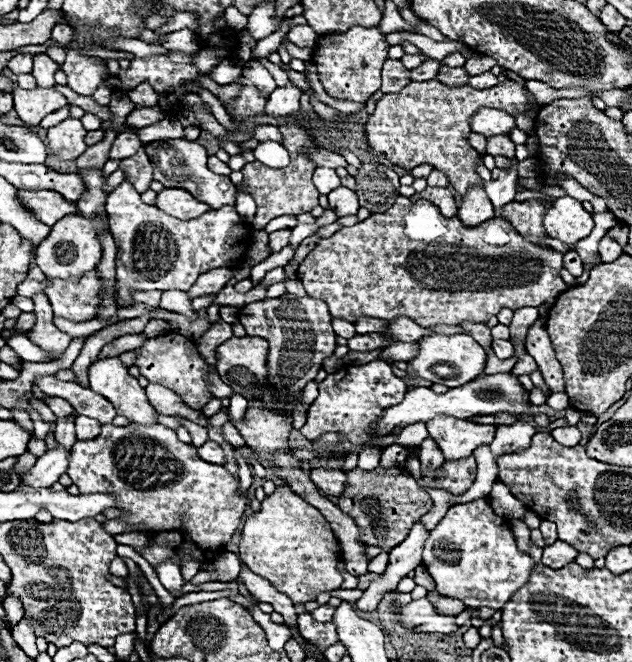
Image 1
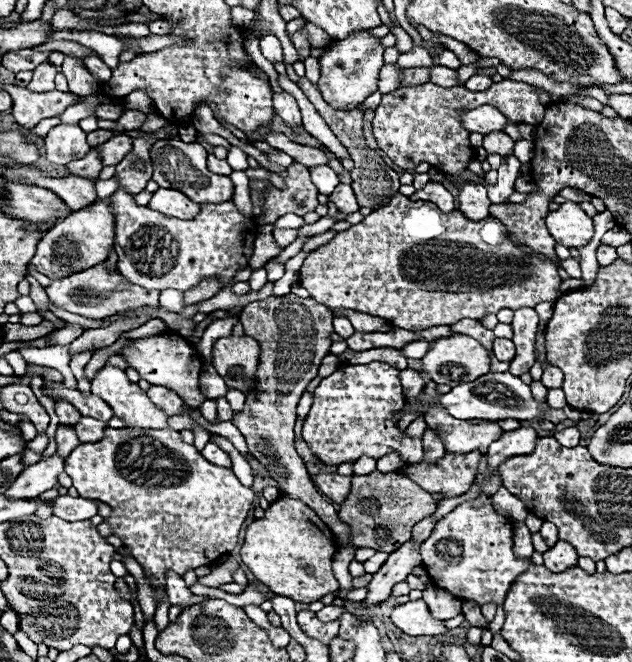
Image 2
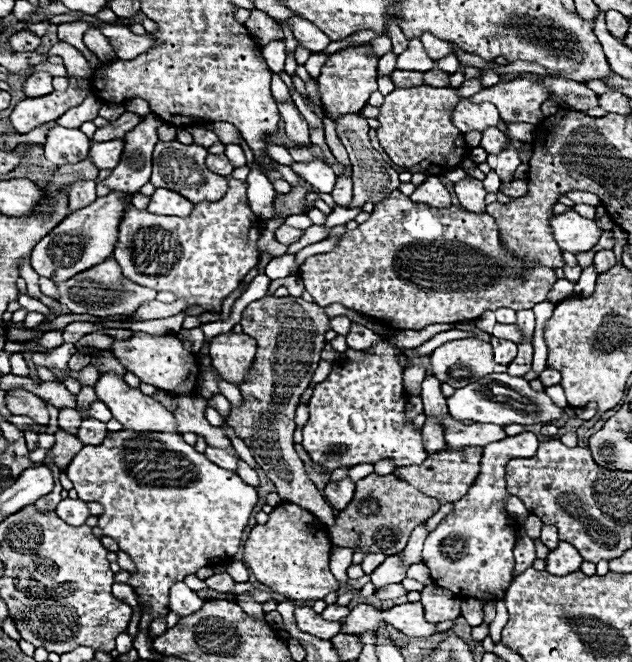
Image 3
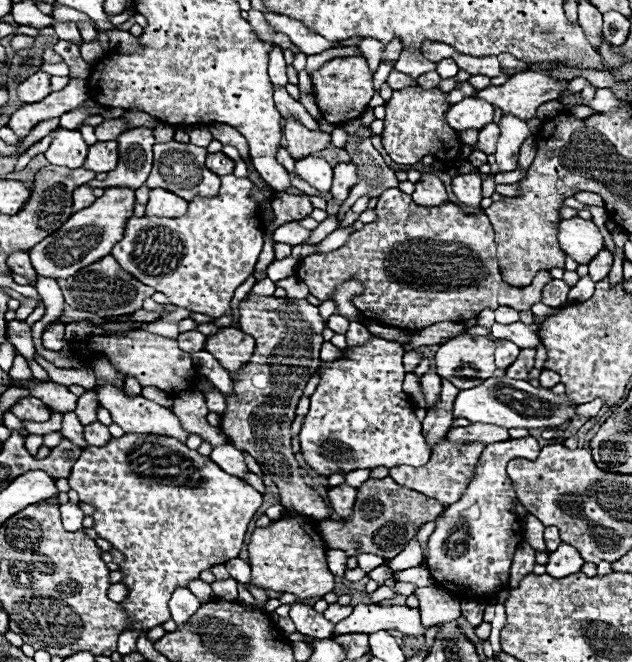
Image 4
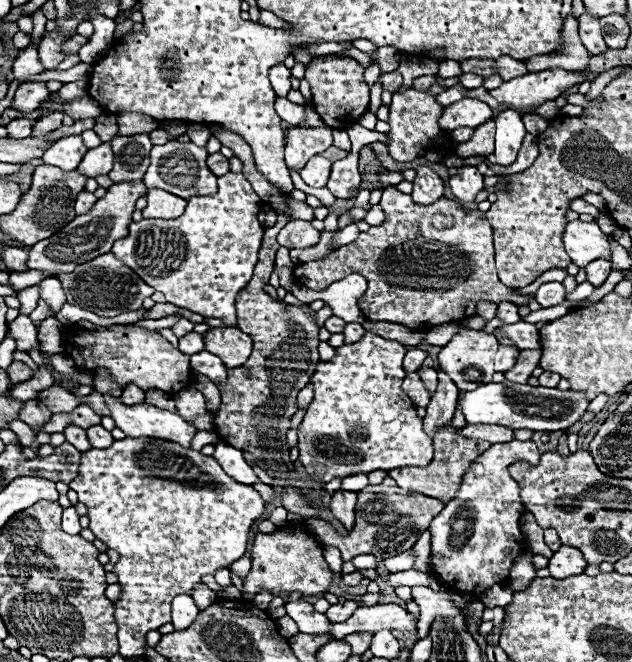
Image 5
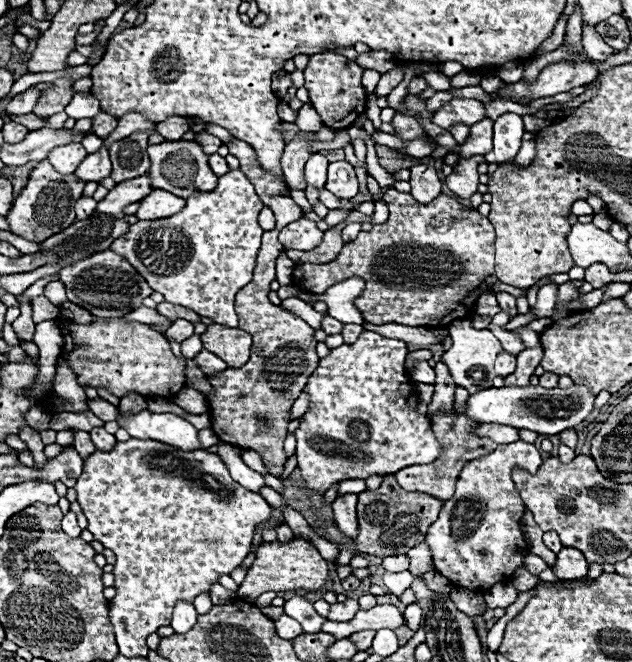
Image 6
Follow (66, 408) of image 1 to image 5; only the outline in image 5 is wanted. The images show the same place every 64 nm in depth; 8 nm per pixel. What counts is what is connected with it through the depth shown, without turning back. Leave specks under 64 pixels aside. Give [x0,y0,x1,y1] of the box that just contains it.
[64,424,90,452]

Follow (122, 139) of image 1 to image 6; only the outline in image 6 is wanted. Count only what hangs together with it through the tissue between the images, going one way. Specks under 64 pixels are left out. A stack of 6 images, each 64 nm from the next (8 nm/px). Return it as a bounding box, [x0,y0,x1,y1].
[74,146,112,182]

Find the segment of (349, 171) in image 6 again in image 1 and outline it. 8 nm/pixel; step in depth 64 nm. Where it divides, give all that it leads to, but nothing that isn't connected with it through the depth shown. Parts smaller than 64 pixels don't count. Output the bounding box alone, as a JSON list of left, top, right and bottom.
[328,186,360,216]

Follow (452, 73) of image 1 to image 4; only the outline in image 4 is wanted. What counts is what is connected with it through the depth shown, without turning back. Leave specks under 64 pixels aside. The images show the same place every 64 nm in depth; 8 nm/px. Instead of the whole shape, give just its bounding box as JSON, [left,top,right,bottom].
[418,70,442,88]

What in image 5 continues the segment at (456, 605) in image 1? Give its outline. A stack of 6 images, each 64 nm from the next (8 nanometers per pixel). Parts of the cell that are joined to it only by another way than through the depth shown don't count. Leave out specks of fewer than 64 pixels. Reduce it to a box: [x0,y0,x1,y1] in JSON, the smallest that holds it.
[412,586,460,640]

